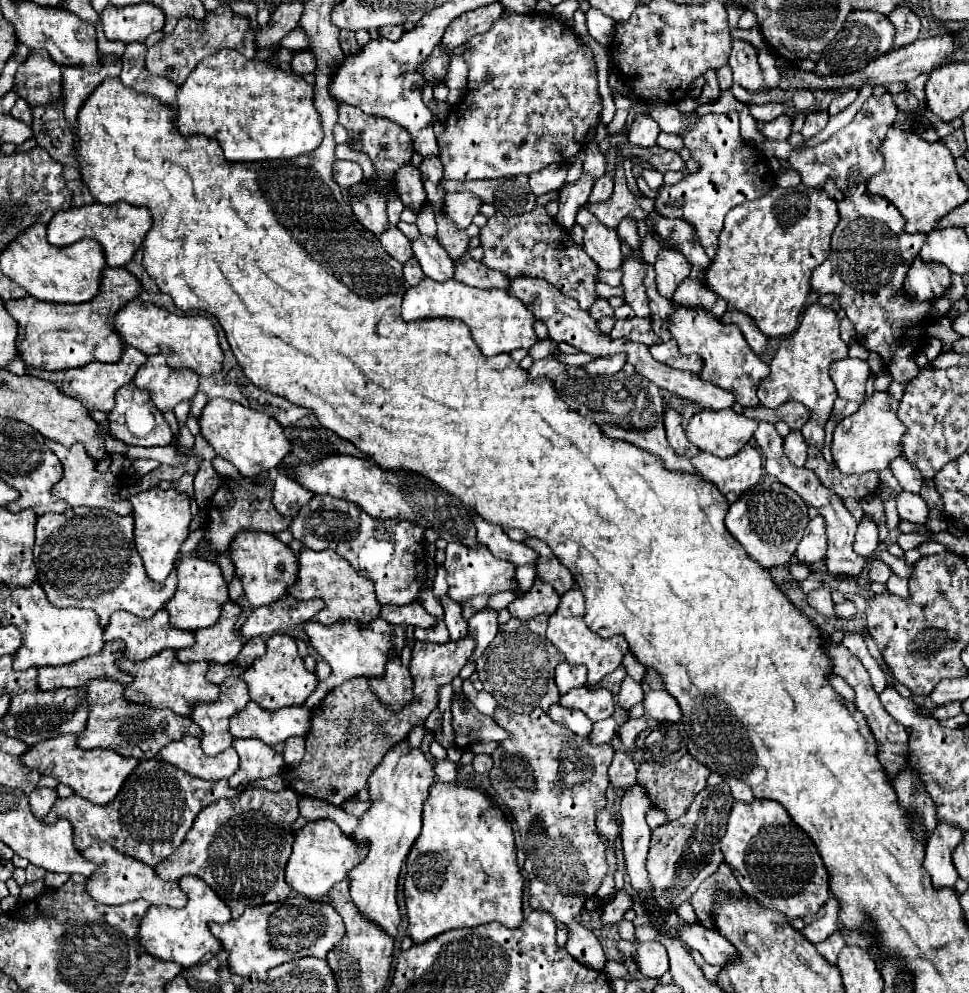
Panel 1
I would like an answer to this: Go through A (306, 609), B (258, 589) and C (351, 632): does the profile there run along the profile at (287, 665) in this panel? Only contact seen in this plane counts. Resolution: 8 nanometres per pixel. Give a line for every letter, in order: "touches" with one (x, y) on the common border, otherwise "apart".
A: touches (275, 634)
B: apart
C: touches (312, 692)

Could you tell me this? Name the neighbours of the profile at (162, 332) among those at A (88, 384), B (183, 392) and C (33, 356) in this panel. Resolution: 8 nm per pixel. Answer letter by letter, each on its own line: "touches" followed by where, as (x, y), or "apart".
A: touches (136, 348)
B: touches (171, 366)
C: touches (116, 315)

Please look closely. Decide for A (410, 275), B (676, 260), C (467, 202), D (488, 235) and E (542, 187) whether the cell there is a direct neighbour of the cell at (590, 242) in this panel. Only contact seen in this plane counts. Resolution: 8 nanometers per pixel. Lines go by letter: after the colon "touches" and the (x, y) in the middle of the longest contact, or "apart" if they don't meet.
A: apart
B: apart
C: apart
D: touches (590, 257)
E: apart

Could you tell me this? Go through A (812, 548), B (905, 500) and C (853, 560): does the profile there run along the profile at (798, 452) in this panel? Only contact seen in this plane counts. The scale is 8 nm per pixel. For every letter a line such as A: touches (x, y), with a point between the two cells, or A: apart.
A: apart
B: apart
C: touches (788, 457)

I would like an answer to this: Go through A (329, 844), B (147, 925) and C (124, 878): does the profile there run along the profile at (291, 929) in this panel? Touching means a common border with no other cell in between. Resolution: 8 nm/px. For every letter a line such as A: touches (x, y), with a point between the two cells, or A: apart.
A: touches (303, 896)
B: touches (213, 934)
C: apart

